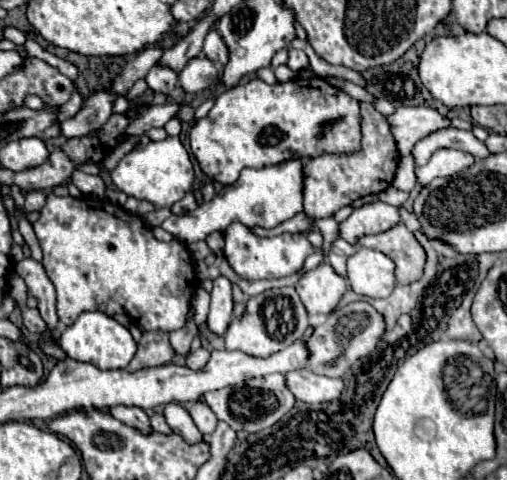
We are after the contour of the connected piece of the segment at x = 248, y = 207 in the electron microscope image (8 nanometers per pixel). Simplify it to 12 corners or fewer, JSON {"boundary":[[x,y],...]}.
{"boundary":[[302,163],[244,169],[210,203],[170,215],[182,245],[234,221],[272,229],[302,211]]}

